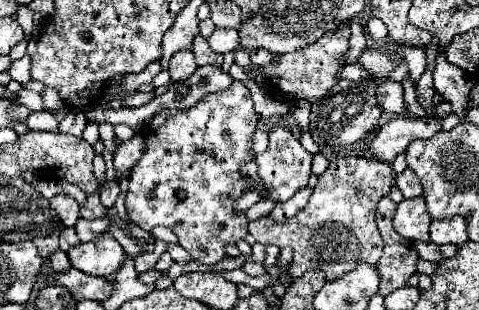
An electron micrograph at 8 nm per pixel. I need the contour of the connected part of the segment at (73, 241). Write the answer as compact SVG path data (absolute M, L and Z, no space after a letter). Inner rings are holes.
M63 229L61 231L61 249L69 249L69 247L79 245L79 243L81 243L81 239L77 237L75 229Z

